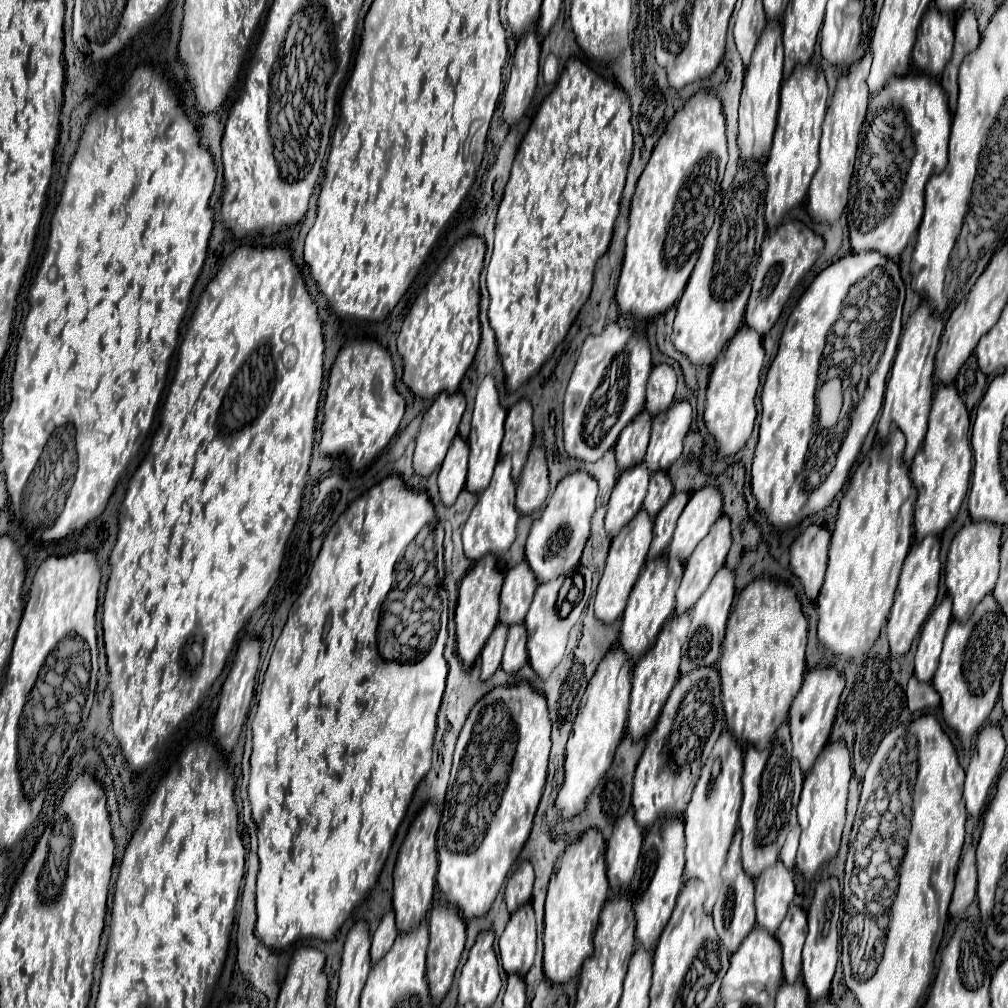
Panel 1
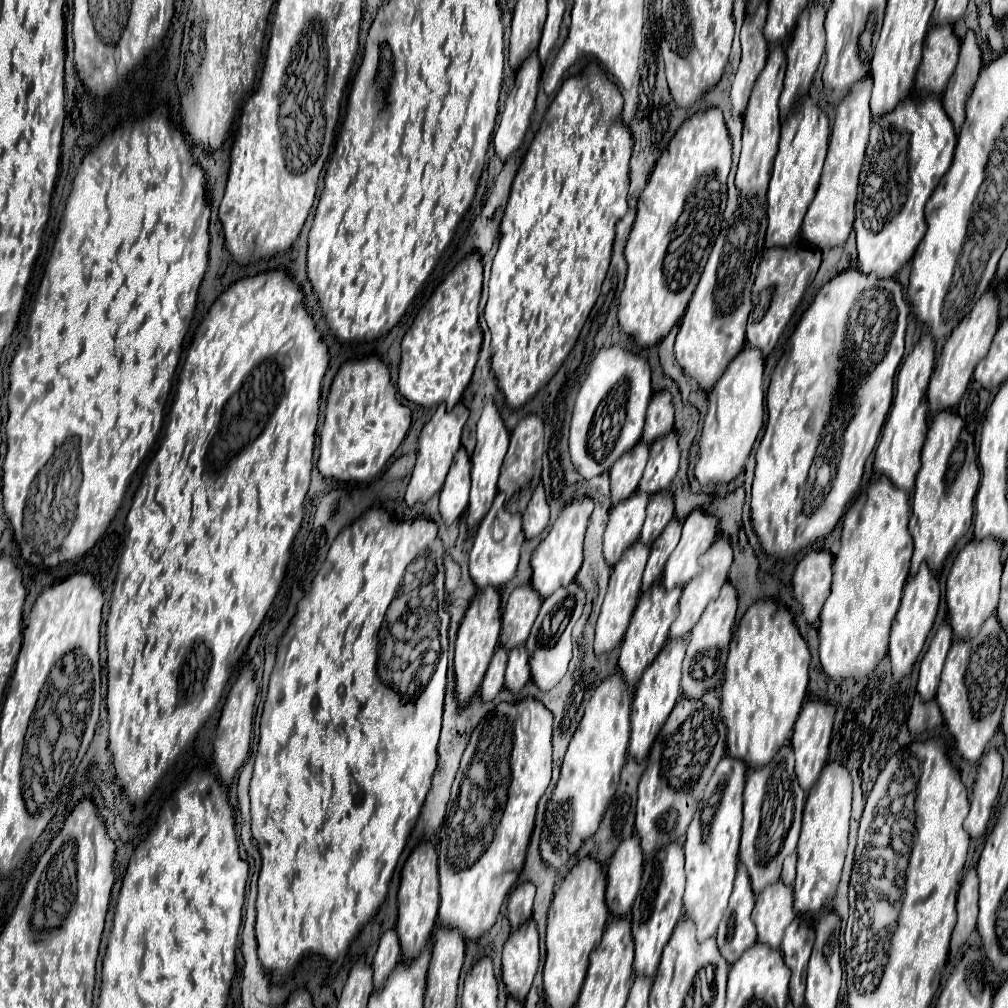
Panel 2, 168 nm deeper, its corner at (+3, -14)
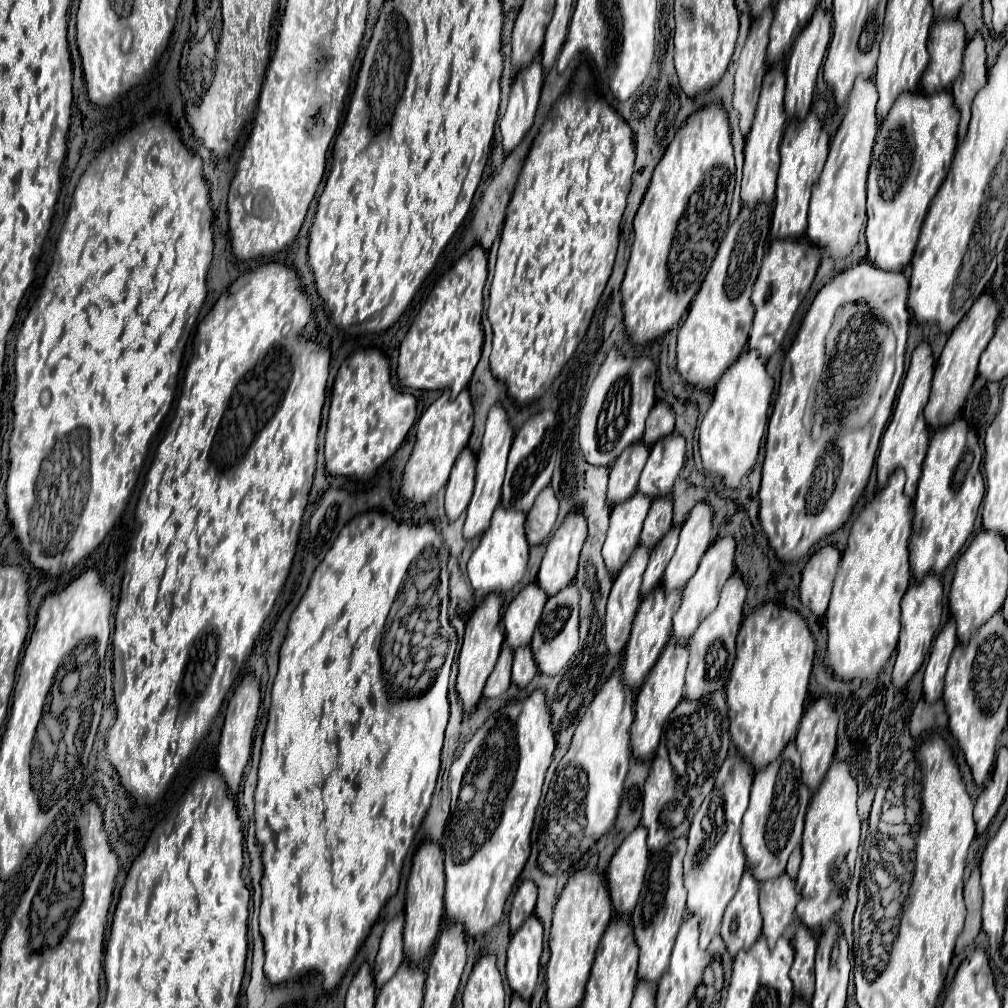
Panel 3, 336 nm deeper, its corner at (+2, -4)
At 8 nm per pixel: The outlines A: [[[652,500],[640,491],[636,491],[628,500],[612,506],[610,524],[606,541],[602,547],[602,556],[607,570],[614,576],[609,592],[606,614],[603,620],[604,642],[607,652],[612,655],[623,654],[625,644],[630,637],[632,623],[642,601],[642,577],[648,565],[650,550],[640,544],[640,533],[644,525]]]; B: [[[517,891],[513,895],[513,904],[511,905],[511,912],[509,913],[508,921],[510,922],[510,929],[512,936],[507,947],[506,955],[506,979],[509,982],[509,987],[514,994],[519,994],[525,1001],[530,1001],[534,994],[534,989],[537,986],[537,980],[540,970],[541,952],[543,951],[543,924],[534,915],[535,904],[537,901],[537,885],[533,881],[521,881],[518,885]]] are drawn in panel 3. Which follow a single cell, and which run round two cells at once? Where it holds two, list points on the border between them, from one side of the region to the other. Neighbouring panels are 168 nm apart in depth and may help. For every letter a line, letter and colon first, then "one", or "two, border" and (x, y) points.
A: two, border (640, 544), (626, 560), (613, 575)
B: two, border (533, 914), (522, 923), (512, 934)

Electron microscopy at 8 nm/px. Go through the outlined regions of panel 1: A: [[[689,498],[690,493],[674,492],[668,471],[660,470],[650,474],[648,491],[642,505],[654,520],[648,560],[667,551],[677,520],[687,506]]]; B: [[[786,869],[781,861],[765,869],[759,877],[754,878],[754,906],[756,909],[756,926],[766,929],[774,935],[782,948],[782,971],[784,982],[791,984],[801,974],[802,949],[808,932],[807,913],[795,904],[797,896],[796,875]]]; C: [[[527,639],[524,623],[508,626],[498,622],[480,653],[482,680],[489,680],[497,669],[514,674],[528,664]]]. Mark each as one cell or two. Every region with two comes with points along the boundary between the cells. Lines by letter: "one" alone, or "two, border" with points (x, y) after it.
A: two, border (674, 492), (663, 506), (653, 519)
B: two, border (794, 903), (787, 908), (786, 915), (780, 922), (775, 934)
C: two, border (509, 626), (506, 632), (500, 668)

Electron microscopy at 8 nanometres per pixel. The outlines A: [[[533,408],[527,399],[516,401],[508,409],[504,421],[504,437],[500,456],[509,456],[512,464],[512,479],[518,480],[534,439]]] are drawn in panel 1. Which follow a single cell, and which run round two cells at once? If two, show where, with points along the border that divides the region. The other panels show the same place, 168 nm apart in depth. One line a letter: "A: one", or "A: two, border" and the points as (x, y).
A: one

